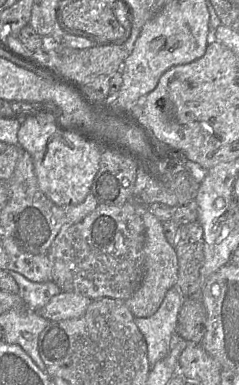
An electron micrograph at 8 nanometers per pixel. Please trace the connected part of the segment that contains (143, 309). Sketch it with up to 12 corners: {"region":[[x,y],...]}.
{"region":[[147,209],[144,276],[124,301],[152,316],[178,279],[175,249]]}

